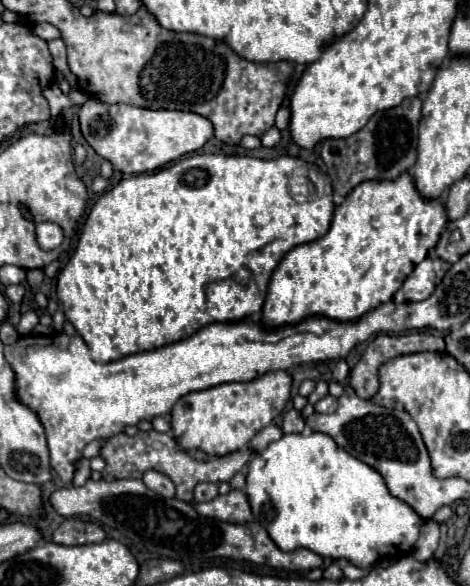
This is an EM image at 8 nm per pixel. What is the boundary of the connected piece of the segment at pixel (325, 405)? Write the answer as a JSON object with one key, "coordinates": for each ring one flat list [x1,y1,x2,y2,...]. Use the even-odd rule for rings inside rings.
{"coordinates":[[326,396,326,398,322,398,322,400,318,400,316,404,314,404,314,410,316,412,320,412,320,414,330,414,330,412,336,412,336,408,338,408,338,400,334,398,334,396]]}

